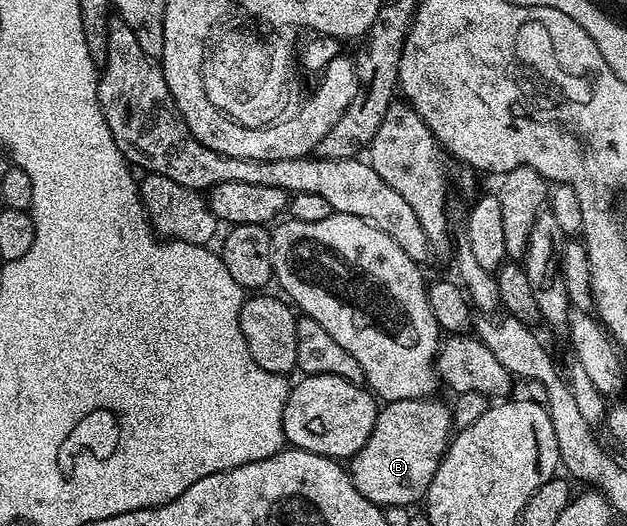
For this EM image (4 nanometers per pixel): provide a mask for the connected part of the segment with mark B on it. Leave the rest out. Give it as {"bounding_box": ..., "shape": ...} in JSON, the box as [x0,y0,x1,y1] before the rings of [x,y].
{"bounding_box":[347,399,454,507],"shape":[[[403,399],[390,401],[380,406],[377,422],[363,447],[348,462],[347,472],[353,481],[354,487],[371,503],[382,507],[390,505],[403,505],[413,507],[413,504],[424,498],[429,489],[431,479],[439,467],[441,458],[444,457],[449,447],[451,434],[454,432],[453,415],[448,404],[445,405],[438,399]]]}

